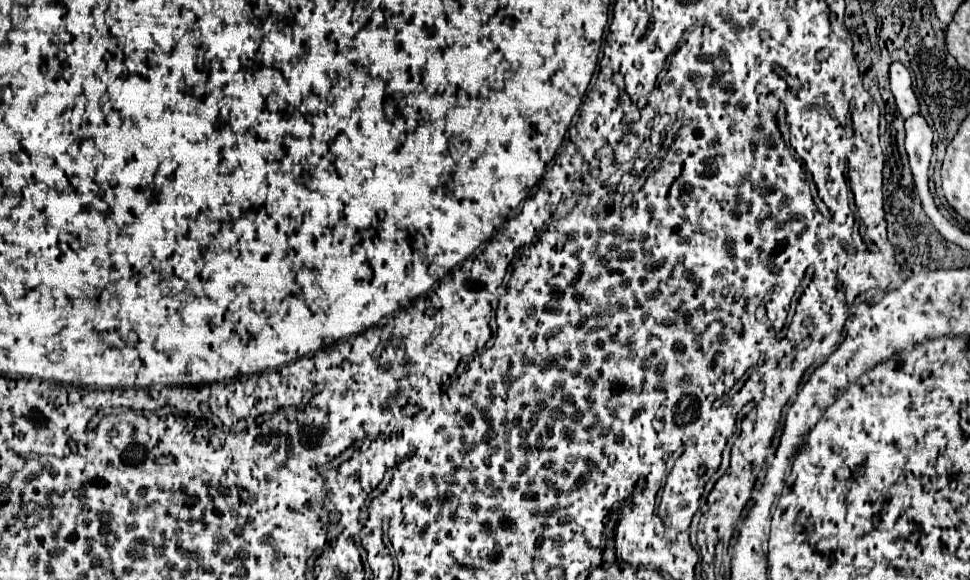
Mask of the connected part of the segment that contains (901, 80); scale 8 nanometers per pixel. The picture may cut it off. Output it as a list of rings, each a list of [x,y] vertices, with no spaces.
[[[902,63],[890,65],[890,89],[892,89],[892,95],[894,95],[896,105],[904,119],[920,113],[920,105],[914,95],[914,89],[912,89],[910,71]]]

